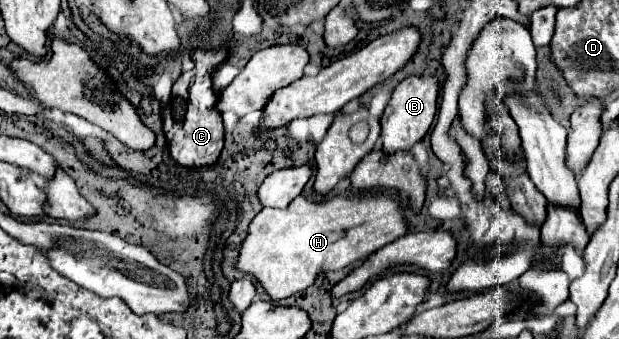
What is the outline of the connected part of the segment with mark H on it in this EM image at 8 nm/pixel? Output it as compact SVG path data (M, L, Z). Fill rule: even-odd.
M391 192L355 198L339 196L319 204L311 202L311 214L307 200L299 196L285 210L263 208L251 220L249 232L239 246L235 268L259 280L265 294L277 302L307 290L325 272L343 270L367 258L405 232L403 210Z

